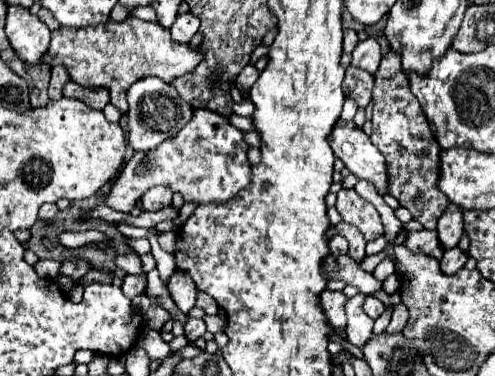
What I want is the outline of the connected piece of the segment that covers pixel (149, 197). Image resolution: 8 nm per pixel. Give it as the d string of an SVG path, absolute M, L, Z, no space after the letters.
M157 186L157 188L147 190L147 194L143 194L141 204L143 204L143 210L157 212L157 210L169 206L171 204L171 198L173 198L171 190L167 190L165 186Z

